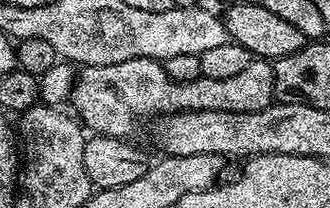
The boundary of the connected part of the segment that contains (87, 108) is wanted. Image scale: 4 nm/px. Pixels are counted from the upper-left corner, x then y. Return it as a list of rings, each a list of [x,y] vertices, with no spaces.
[[[144,57],[110,65],[84,66],[73,84],[71,109],[90,134],[129,139],[134,136],[133,121],[141,121],[144,117],[156,119],[162,113],[182,113],[188,109],[236,113],[263,111],[263,107],[274,104],[274,91],[273,67],[264,59],[255,59],[239,71],[239,75],[231,75],[231,79],[200,76],[194,81],[170,81],[165,76],[162,62]]]

